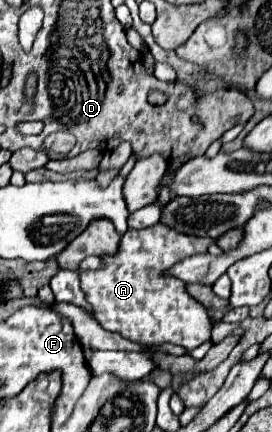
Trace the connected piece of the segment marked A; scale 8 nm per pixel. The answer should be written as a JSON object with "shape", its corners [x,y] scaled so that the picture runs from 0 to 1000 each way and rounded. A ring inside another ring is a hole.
{"shape":[[[574,519],[537,532],[471,532],[426,588],[375,597],[375,620],[294,630],[301,676],[338,708],[346,736],[404,769],[463,773],[471,787],[522,801],[596,801],[610,792],[713,810],[772,782],[772,741],[757,713],[699,685],[684,653],[632,644],[618,625],[713,588],[757,588],[787,551],[654,542],[647,532]]]}

